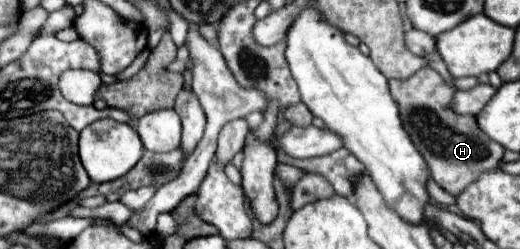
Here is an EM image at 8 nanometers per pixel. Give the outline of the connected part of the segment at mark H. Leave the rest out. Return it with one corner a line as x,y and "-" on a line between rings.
422,68
408,80
390,80
390,92
400,106
406,132
430,168
432,180
448,194
458,196
480,176
480,172
500,168
504,148
478,128
476,116
460,116
450,108
454,90
444,84
436,70

